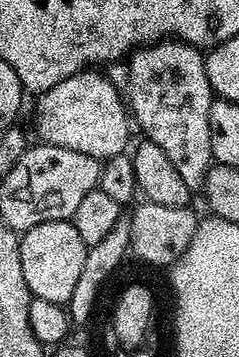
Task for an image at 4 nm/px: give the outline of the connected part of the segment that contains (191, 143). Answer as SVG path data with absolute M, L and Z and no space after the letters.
M166 39L133 50L127 64L127 105L136 128L138 125L145 132L142 133L144 140L155 143L155 147L160 147L167 159L171 159L189 190L200 190L209 166L214 164L209 116L215 94L207 79L205 53L185 41Z

